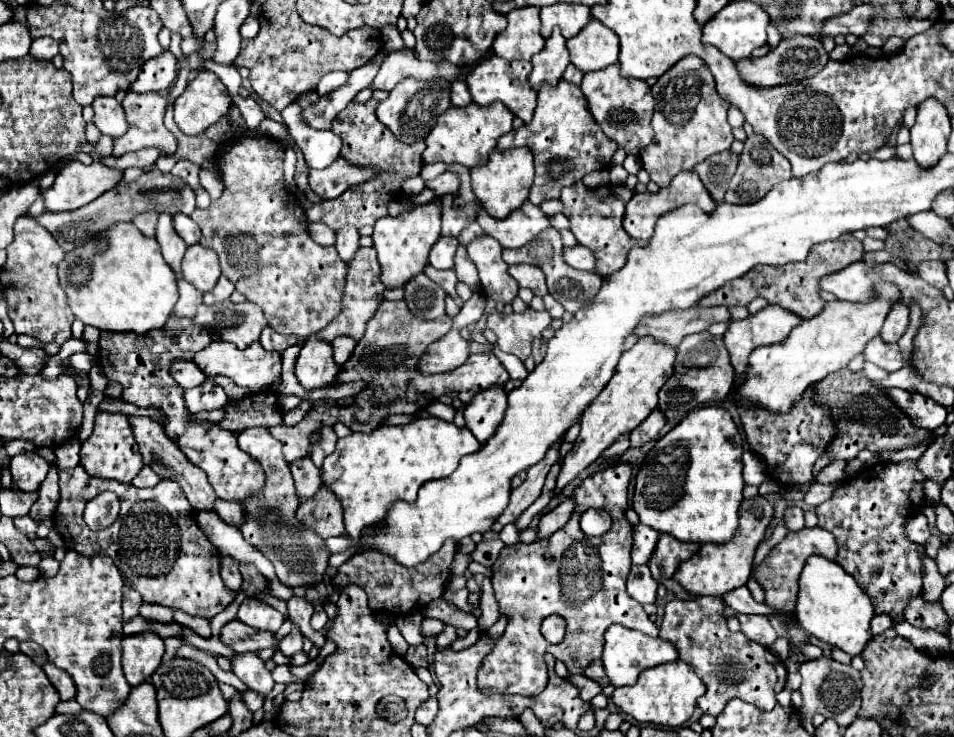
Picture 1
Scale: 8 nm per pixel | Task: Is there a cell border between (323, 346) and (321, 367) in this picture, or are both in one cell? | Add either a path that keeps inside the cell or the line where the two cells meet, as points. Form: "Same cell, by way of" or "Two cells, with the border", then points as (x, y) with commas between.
Same cell, by way of (317, 357)

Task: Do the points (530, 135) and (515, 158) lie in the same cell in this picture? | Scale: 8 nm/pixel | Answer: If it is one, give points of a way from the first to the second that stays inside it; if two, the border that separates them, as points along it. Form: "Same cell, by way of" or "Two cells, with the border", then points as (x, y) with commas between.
Two cells, with the border (496, 148), (500, 149), (501, 151), (512, 148), (529, 148), (533, 152), (535, 174), (534, 182), (529, 191), (528, 201)

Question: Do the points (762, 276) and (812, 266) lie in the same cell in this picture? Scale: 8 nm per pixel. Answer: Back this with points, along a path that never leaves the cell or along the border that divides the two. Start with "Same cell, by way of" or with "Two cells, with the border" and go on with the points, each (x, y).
Same cell, by way of (770, 278)

